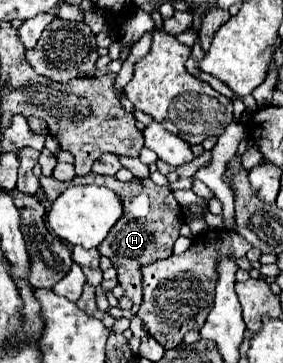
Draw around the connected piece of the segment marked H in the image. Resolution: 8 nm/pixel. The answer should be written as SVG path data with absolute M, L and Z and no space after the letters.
M87 173L83 177L75 177L71 185L105 185L113 189L117 195L121 195L123 201L123 217L117 221L117 225L109 231L109 237L97 247L101 255L109 257L113 267L117 269L117 281L119 287L125 291L125 295L135 303L141 305L141 267L157 261L167 259L173 253L173 243L179 237L179 227L185 221L179 203L173 197L173 191L169 187L159 187L151 179L131 179L131 181L119 181L117 177L105 177L97 173Z

